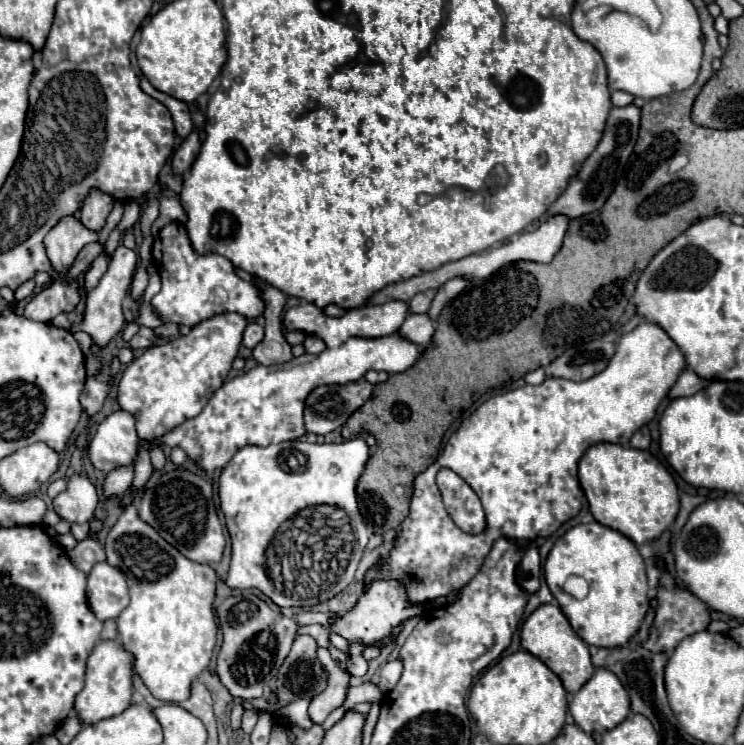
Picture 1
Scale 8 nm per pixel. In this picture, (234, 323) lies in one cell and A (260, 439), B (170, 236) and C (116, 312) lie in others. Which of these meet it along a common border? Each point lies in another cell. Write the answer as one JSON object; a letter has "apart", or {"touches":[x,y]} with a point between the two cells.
{"A":{"touches":[197,414]},"B":{"touches":[219,314]},"C":"apart"}

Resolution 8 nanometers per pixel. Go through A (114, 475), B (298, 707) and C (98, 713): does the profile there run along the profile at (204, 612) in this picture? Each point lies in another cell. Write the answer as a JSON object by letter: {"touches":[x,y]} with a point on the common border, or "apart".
{"A":{"touches":[133,477]},"B":"apart","C":{"touches":[129,653]}}

